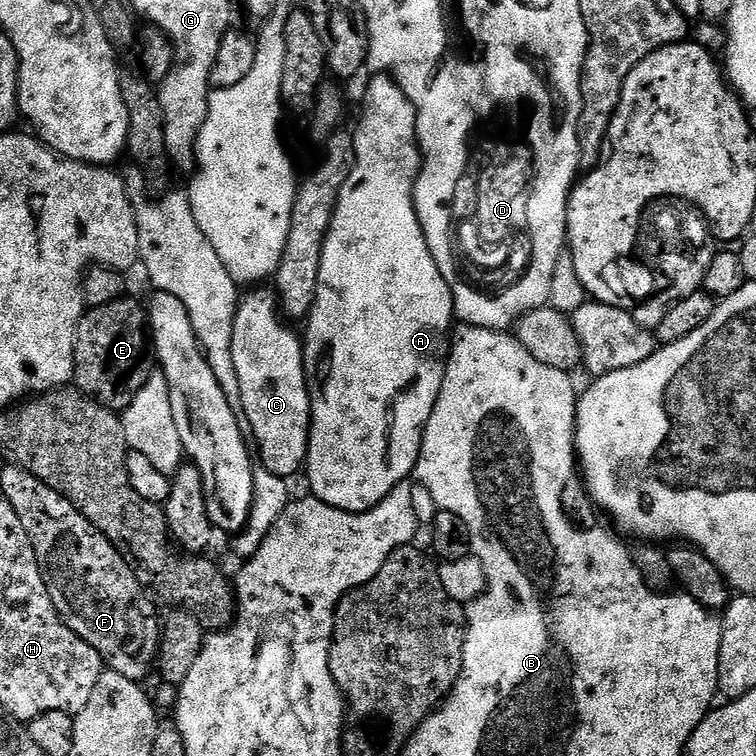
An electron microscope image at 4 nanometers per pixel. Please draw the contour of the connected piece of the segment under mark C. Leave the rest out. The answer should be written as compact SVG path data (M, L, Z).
M256 286L245 291L236 308L232 353L234 370L238 370L238 383L242 385L242 410L250 418L250 430L254 430L254 448L258 459L270 474L292 478L305 467L308 459L308 431L312 429L312 399L308 393L308 375L304 369L304 346L298 332L286 322L280 311L280 301L275 291Z

